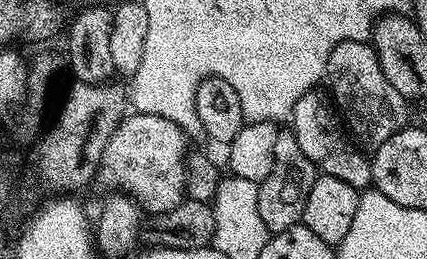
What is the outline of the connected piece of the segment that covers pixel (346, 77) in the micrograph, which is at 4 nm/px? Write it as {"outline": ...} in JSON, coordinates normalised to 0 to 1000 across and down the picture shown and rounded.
{"outline":[[[862,158],[794,166],[775,216],[766,216],[759,313],[770,317],[770,347],[780,359],[778,405],[794,429],[806,483],[836,514],[838,552],[857,548],[864,571],[878,571],[960,483],[960,398],[934,371],[934,355],[925,355],[925,336],[906,313],[906,293],[897,293],[888,216]]]}

